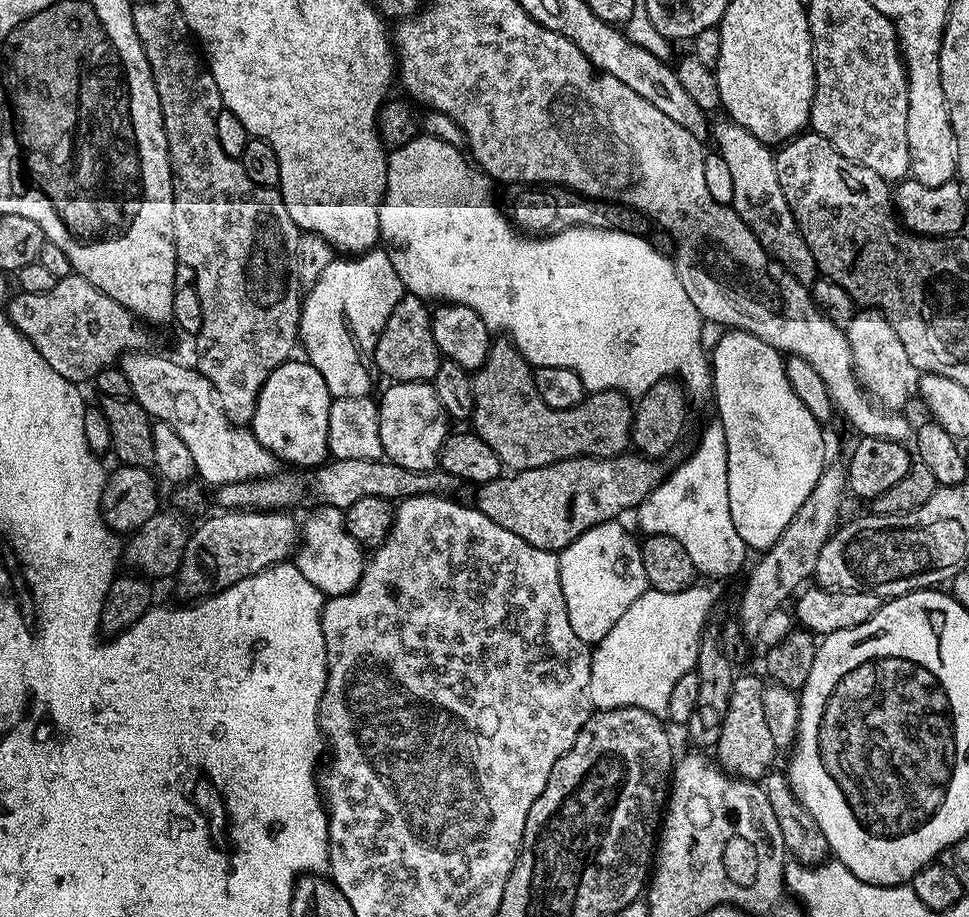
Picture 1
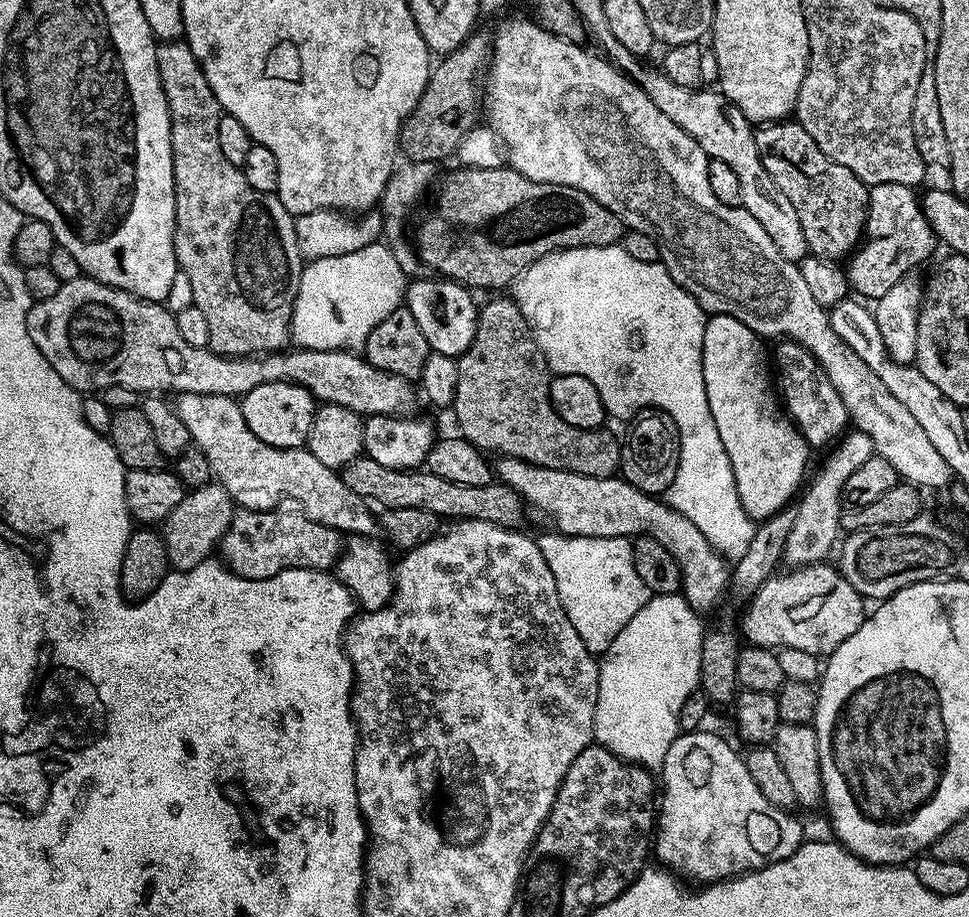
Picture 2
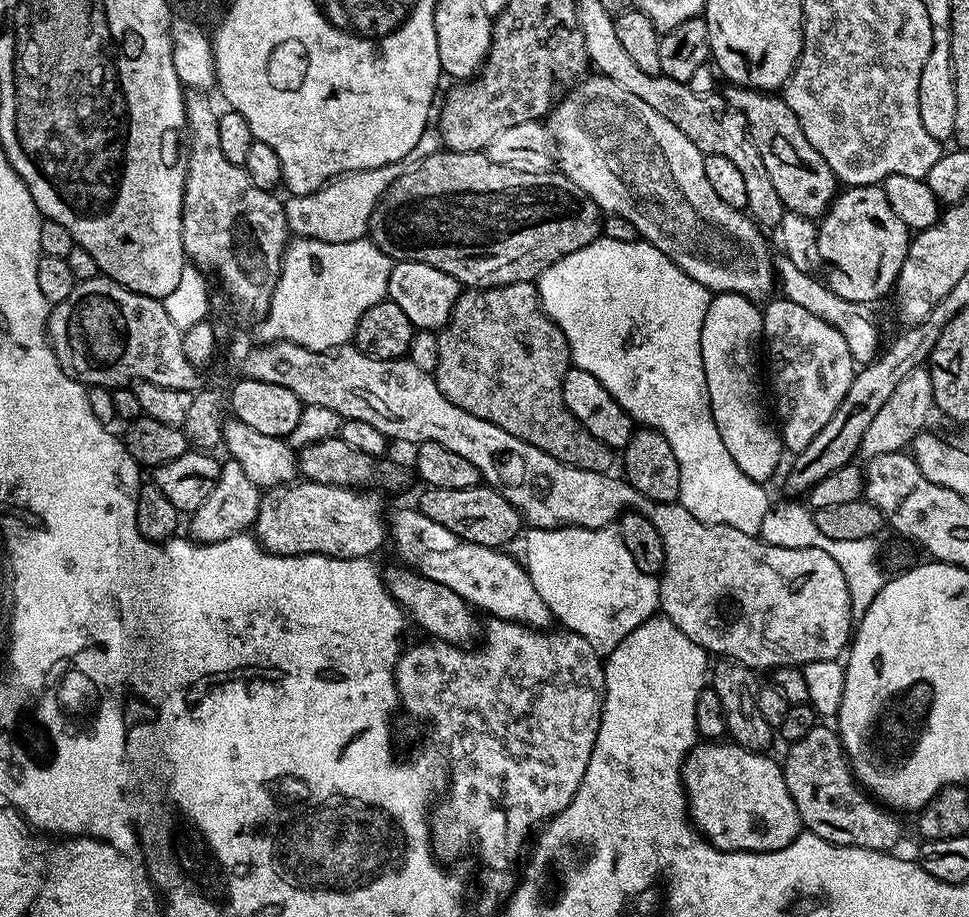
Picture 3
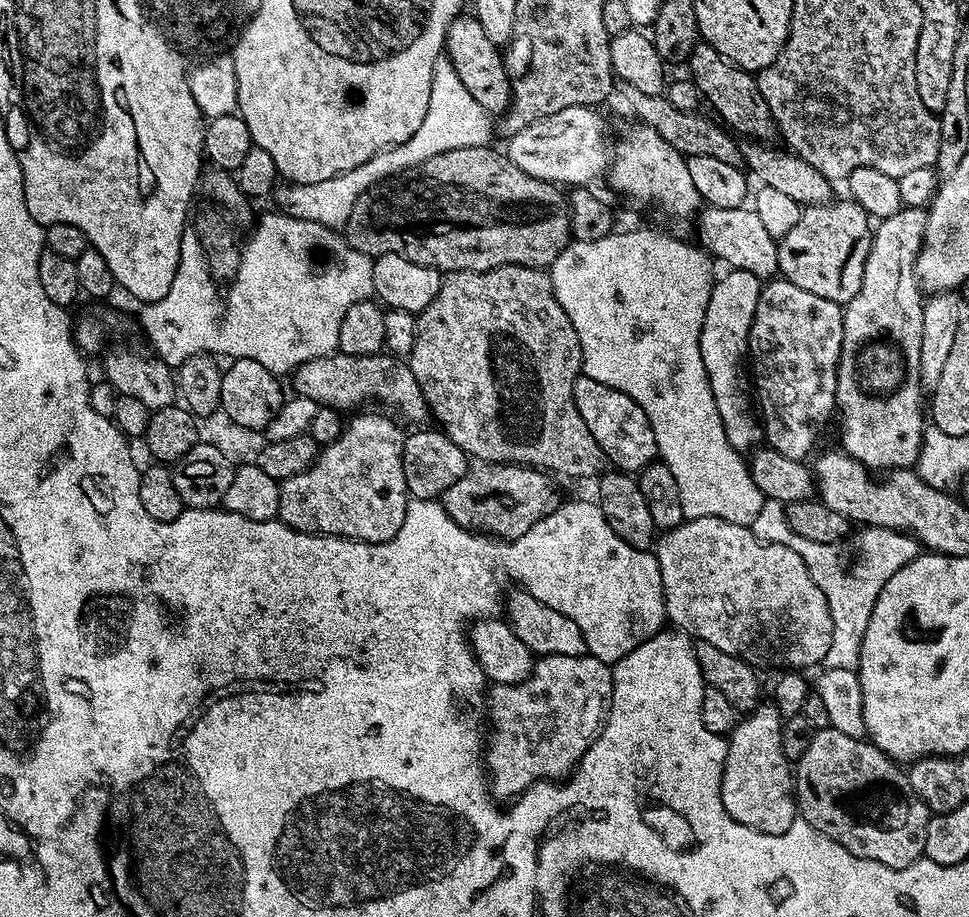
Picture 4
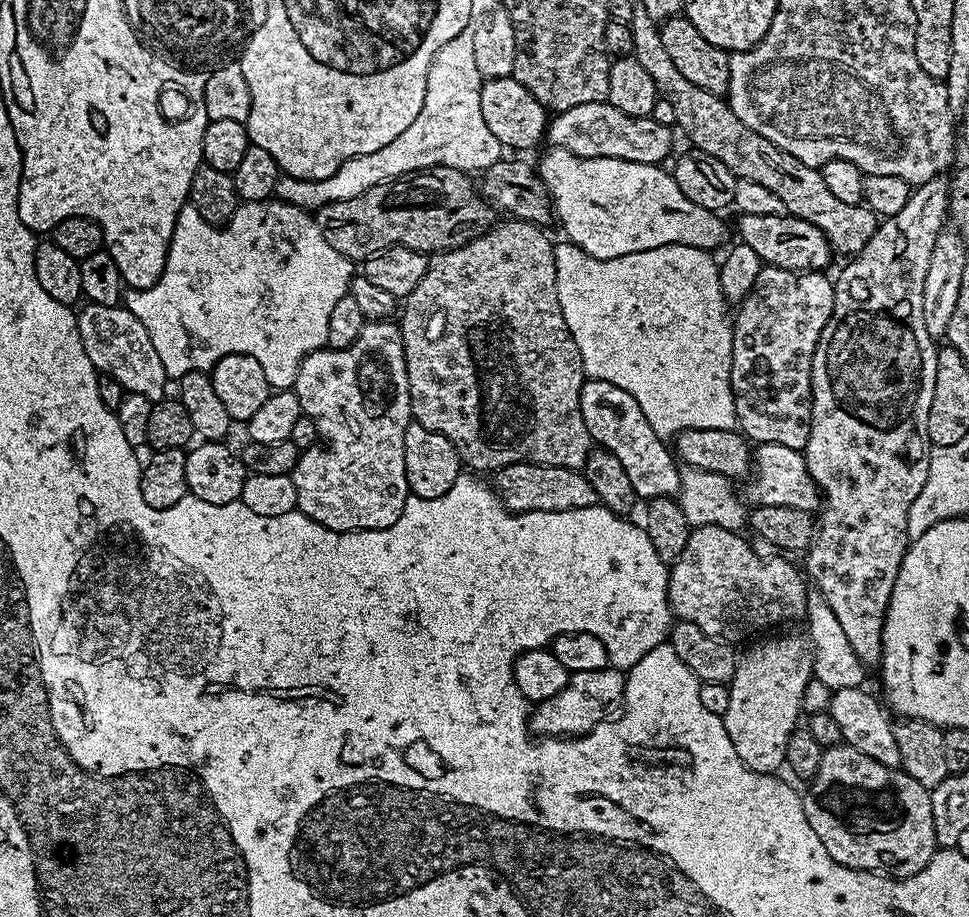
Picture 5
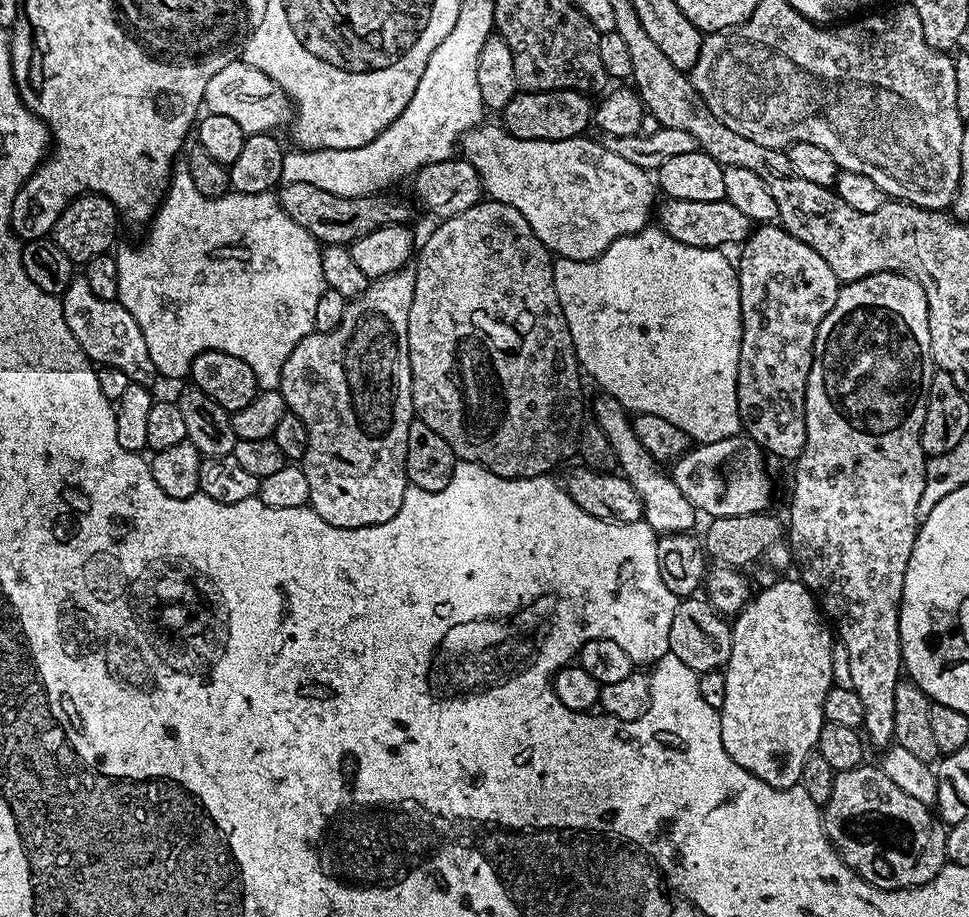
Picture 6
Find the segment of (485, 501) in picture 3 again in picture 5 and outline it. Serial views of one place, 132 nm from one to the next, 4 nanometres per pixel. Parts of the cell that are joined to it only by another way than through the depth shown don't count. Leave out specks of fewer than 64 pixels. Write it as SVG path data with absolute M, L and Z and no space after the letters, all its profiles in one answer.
M511 464L495 473L494 491L513 514L521 512L565 512L594 508L600 504L594 486L586 482L583 471L545 464Z

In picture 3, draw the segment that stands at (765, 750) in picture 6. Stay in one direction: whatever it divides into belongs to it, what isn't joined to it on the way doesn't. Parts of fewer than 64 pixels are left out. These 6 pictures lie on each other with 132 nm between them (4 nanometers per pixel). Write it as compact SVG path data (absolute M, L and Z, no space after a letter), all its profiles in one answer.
M704 742L684 757L690 819L709 844L723 852L773 852L801 835L800 815L786 790L784 769L770 757L731 742Z

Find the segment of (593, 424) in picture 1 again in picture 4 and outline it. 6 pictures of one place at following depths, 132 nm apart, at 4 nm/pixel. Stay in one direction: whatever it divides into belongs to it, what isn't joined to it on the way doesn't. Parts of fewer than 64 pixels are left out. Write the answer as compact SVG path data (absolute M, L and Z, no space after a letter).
M511 264L485 272L447 273L441 279L434 302L430 302L430 306L426 306L426 310L422 310L416 316L416 338L410 363L412 373L418 378L418 384L428 403L431 419L436 419L435 423L452 439L454 446L462 449L473 461L490 464L527 464L529 468L539 468L557 477L573 476L576 480L588 480L591 476L596 478L605 471L606 457L602 446L594 442L594 434L590 434L586 422L582 422L582 414L578 414L578 406L574 406L574 382L576 377L581 375L584 366L582 342L578 342L578 330L574 330L574 322L570 322L566 310L562 310L552 289L552 277L545 269Z

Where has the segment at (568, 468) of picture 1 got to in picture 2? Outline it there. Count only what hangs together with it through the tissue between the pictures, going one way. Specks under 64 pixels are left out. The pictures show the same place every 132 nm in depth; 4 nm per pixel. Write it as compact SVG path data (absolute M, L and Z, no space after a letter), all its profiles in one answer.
M363 454L351 460L339 469L342 480L356 495L360 495L367 502L371 502L377 509L386 508L413 508L426 510L449 521L481 520L501 526L511 525L512 515L516 507L521 507L522 501L511 488L499 482L486 486L462 486L458 482L450 482L446 478L438 478L432 472L420 468L405 468L392 470L386 466L378 466L370 457Z

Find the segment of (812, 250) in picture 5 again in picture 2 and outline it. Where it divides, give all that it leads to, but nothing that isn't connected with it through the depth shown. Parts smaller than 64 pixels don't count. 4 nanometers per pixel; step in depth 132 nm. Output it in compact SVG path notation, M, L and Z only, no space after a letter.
M894 182L874 184L867 189L862 239L855 251L851 253L850 259L847 261L849 264L846 264L849 289L865 301L878 301L892 286L907 277L913 271L911 268L916 268L923 260L930 259L932 251L936 246L938 247L937 236L923 214L921 201L917 194L915 196L912 192L915 191L909 185Z

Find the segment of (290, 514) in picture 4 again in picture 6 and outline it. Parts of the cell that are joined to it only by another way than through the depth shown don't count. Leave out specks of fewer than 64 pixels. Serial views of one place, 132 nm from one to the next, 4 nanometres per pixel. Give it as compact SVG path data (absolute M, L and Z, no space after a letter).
M415 267L400 268L397 272L386 274L380 280L373 280L360 296L351 297L344 311L342 322L329 332L312 331L286 358L286 366L282 366L279 392L284 396L284 406L293 412L306 426L308 445L302 461L306 474L306 483L310 485L308 504L330 526L339 528L365 528L382 522L390 522L398 510L402 510L402 502L406 490L410 487L406 474L406 434L410 434L410 422L414 419L412 410L412 375L410 374L410 354L408 353L408 319L410 318L410 302L414 302Z

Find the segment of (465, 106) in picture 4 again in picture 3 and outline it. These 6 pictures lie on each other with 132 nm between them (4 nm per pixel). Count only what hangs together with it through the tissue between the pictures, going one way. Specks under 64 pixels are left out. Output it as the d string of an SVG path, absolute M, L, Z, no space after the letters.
M429 130L418 138L418 146L406 154L398 162L390 166L378 166L361 172L349 172L347 176L338 176L334 180L323 184L316 192L302 194L301 196L289 195L284 200L284 213L288 223L288 231L293 237L302 240L317 240L318 242L354 242L368 236L368 223L372 217L372 211L382 198L385 190L402 174L414 170L416 164L421 164L427 156L433 156L441 151L440 133Z

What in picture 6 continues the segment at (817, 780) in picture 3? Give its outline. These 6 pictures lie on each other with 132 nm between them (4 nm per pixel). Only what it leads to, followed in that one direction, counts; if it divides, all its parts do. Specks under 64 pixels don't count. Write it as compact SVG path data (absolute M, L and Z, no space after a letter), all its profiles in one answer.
M865 762L854 770L836 773L834 790L830 790L830 798L822 805L828 841L845 864L875 888L921 888L940 873L948 860L948 828L937 819L929 805L918 802L918 798L910 798L910 794L905 794L886 778L884 771L878 766L871 768L870 764Z

